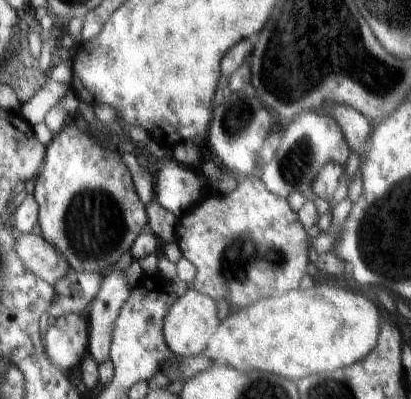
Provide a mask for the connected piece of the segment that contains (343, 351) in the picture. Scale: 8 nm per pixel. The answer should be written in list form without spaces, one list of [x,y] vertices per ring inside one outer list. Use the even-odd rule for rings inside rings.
[[[318,284],[310,290],[286,292],[278,298],[266,298],[262,300],[262,306],[258,300],[254,306],[233,310],[220,322],[203,354],[206,358],[210,358],[213,364],[227,365],[241,372],[264,370],[290,380],[300,380],[302,376],[308,374],[338,370],[354,362],[360,362],[376,346],[378,330],[380,330],[378,312],[368,298],[356,294],[352,289],[342,290]]]

